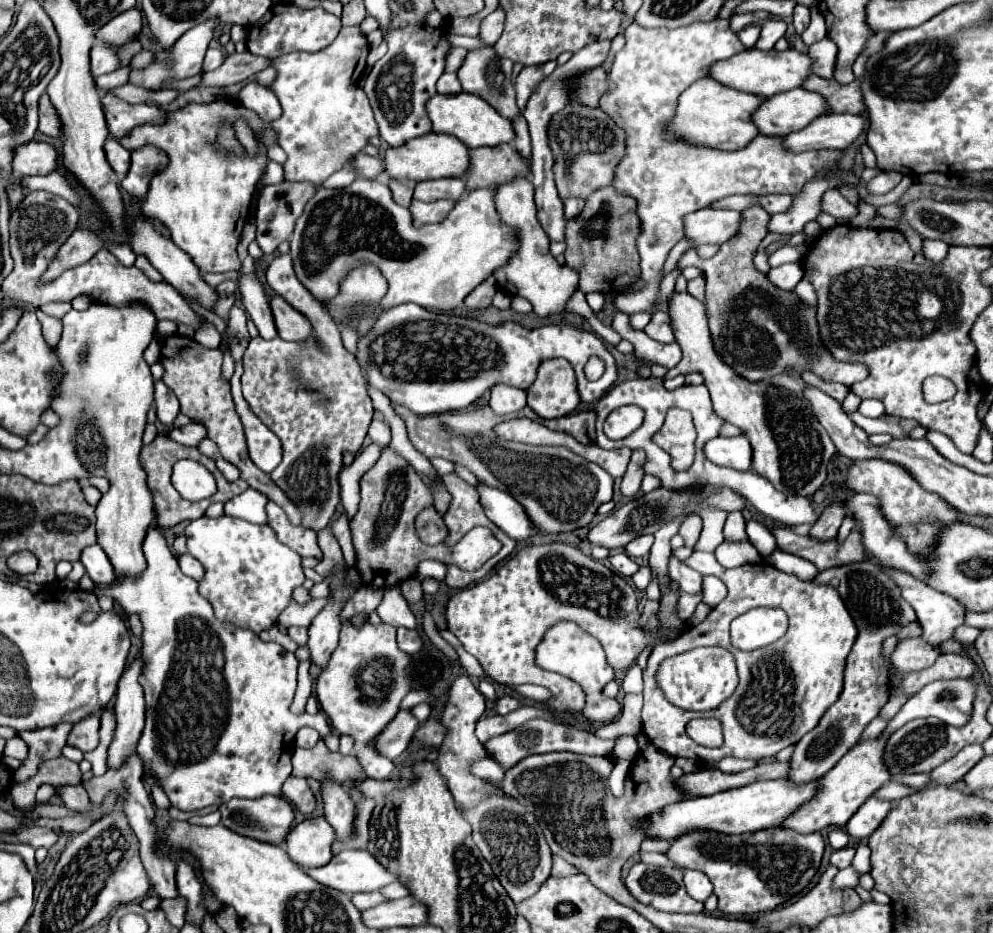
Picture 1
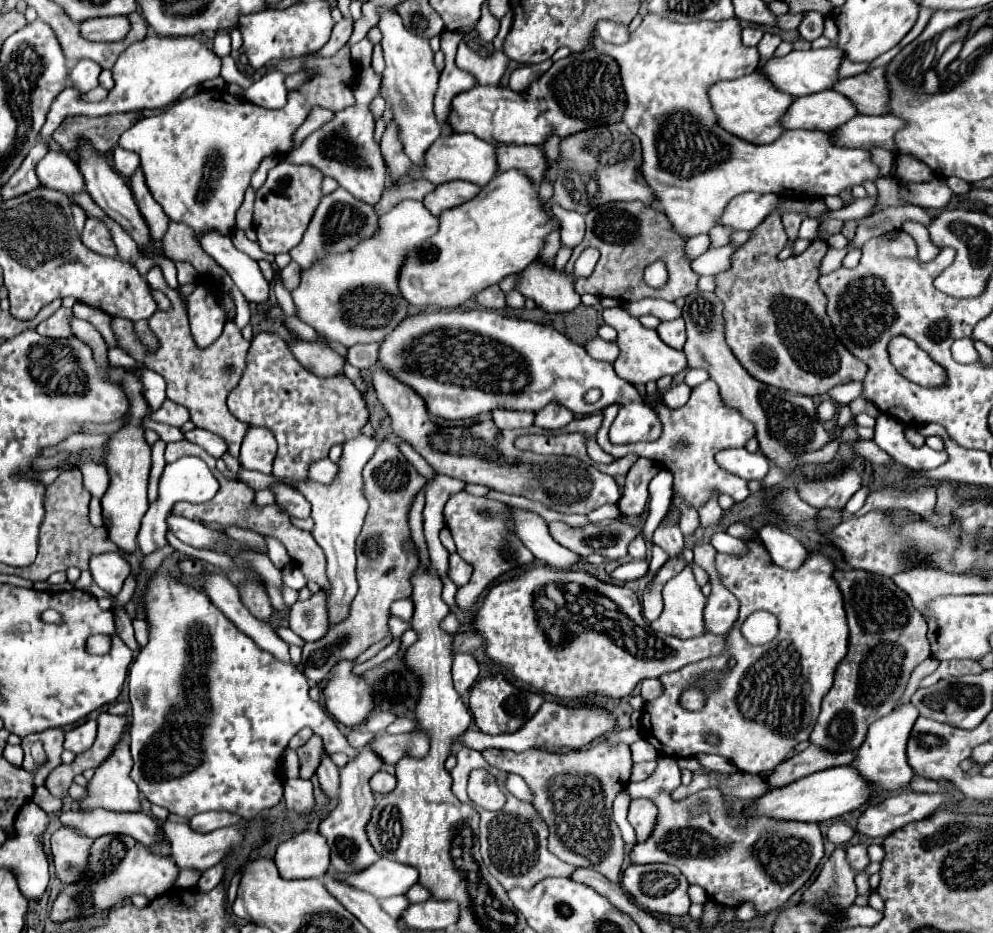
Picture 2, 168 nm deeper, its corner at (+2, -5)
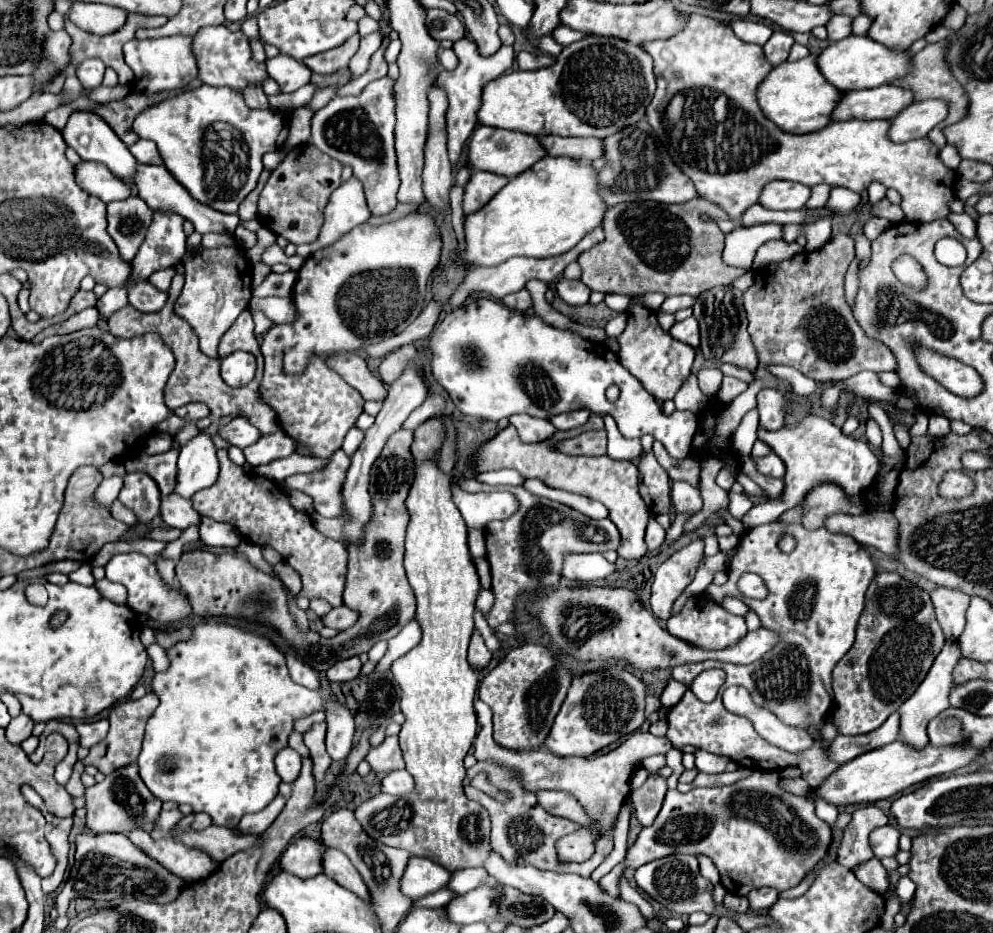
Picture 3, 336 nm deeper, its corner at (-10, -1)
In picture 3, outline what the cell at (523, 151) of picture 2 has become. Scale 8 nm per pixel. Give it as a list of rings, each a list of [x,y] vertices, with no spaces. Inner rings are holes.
[[[548,135],[540,139],[548,155],[552,157],[574,157],[574,159],[600,159],[604,155],[602,139],[598,137],[558,137]]]

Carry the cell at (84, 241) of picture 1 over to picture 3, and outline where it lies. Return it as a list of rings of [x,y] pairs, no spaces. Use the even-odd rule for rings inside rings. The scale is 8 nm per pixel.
[[[138,197],[108,203],[108,233],[124,261],[130,261],[142,245],[152,223],[152,209]]]

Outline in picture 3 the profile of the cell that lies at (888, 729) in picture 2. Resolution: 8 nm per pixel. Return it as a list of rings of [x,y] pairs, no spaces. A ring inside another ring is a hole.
[[[946,641],[944,649],[940,651],[940,655],[936,657],[932,669],[928,671],[926,679],[920,683],[920,687],[916,689],[916,693],[904,701],[898,709],[900,713],[900,739],[916,749],[922,749],[926,743],[928,743],[928,735],[926,735],[926,725],[930,719],[934,719],[934,715],[942,713],[944,709],[950,707],[950,689],[956,685],[954,683],[954,667],[958,665],[958,661],[962,659],[962,653],[960,653],[960,645],[956,641]]]

